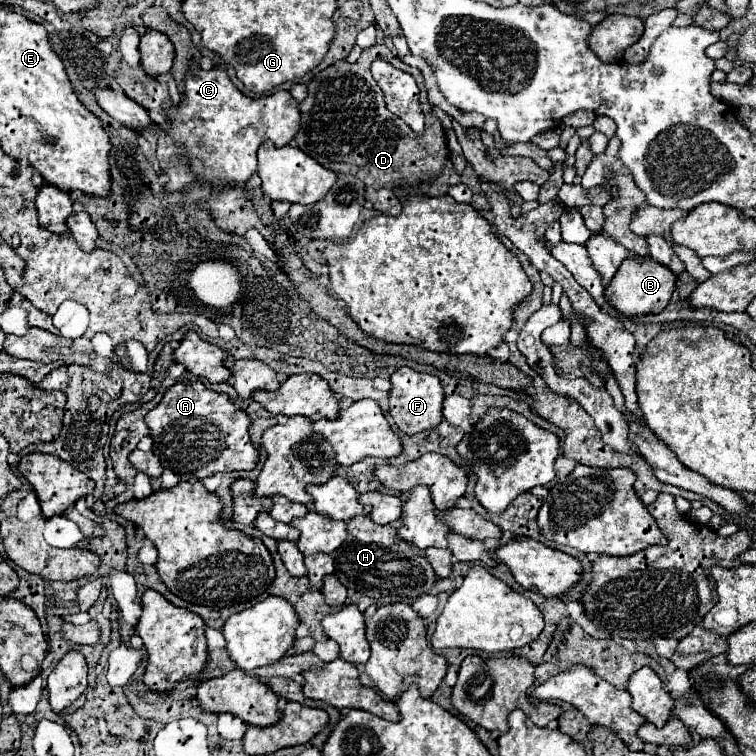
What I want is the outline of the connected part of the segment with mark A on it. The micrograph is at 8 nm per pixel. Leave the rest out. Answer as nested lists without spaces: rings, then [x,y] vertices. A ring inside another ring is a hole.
[[[177,382],[165,392],[163,400],[145,416],[145,424],[151,430],[153,452],[161,458],[161,464],[173,470],[183,482],[197,482],[217,472],[253,470],[259,462],[259,448],[253,446],[249,440],[249,426],[251,426],[249,414],[237,408],[227,394],[217,394],[203,386],[197,388],[185,382]]]

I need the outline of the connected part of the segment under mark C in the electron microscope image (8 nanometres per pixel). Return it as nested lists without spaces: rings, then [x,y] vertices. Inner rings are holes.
[[[219,66],[211,70],[189,70],[185,74],[185,92],[179,104],[165,102],[163,112],[169,118],[167,128],[159,128],[157,160],[167,174],[167,190],[179,192],[195,180],[209,182],[211,186],[231,186],[247,182],[257,170],[257,148],[265,140],[273,140],[275,146],[289,144],[299,126],[299,104],[287,90],[277,90],[271,96],[249,98],[245,96]],[[187,160],[199,160],[203,174],[189,170]]]

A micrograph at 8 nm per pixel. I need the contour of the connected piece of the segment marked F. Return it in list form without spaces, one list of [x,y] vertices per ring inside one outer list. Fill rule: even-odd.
[[[399,368],[393,376],[391,376],[391,398],[389,398],[389,414],[395,420],[395,424],[399,426],[401,432],[405,434],[417,434],[417,432],[425,432],[425,430],[433,430],[441,420],[441,408],[443,408],[443,386],[439,382],[437,376],[433,374],[421,374],[415,372],[413,368]]]

